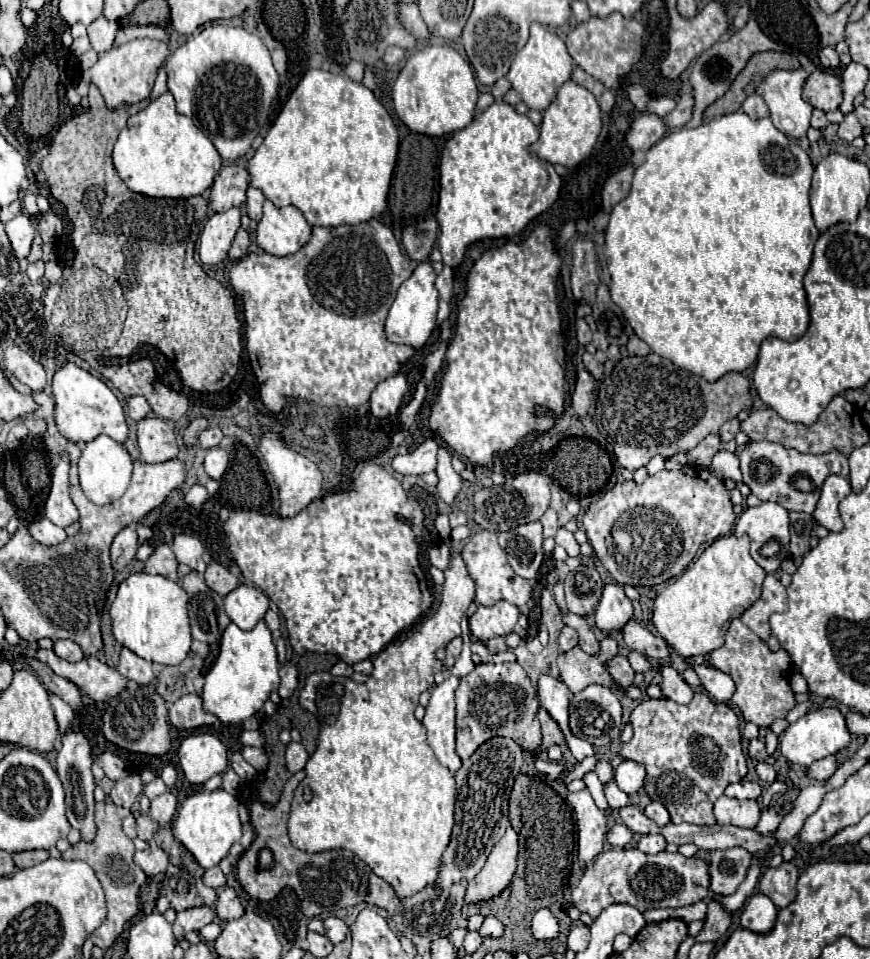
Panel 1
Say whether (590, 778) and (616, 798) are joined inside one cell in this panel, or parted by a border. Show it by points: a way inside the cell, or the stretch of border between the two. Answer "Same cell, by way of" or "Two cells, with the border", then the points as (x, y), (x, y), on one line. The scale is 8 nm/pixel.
Two cells, with the border (603, 784), (603, 792), (606, 796), (610, 810)

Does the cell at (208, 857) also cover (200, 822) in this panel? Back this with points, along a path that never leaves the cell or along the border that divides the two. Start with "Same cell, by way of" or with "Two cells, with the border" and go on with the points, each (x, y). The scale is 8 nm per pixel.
Same cell, by way of (207, 857), (197, 833)

